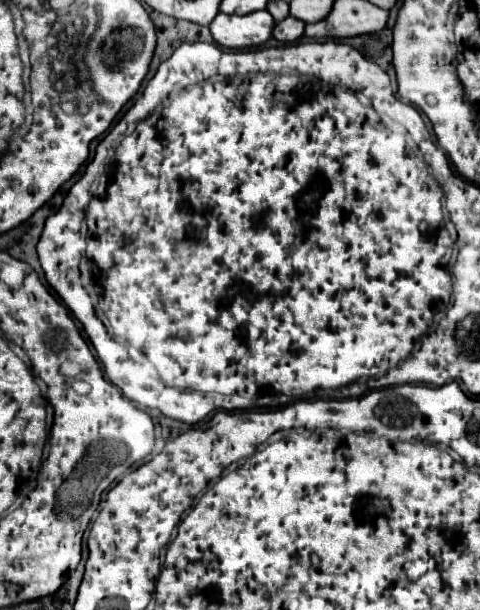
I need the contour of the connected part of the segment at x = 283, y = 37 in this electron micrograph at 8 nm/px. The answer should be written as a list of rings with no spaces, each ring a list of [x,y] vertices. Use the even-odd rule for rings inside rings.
[[[289,16],[281,22],[275,24],[275,30],[273,30],[273,36],[279,40],[279,42],[285,42],[285,44],[291,44],[291,42],[297,42],[301,36],[303,36],[303,30],[305,30],[305,22]]]

